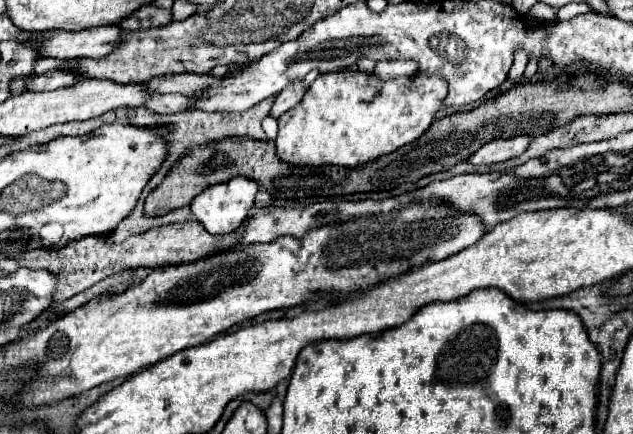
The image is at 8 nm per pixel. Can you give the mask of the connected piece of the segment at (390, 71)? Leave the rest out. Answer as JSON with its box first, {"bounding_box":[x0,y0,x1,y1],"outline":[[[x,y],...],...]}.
{"bounding_box":[374,60,418,78],"outline":[[[392,60],[392,62],[378,62],[374,74],[378,74],[378,78],[398,78],[416,74],[416,70],[418,64],[414,60]]]}

